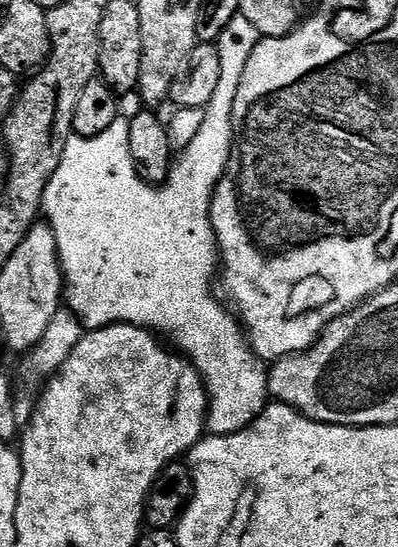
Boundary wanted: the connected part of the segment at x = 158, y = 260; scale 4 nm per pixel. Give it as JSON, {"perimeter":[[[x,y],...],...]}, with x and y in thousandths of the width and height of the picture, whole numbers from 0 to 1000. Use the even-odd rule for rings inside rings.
{"perimeter":[[[588,42],[540,77],[550,115],[560,115],[550,161],[530,188],[513,197],[515,216],[500,243],[472,269],[452,274],[412,338],[377,338],[354,322],[324,267],[327,216],[299,210],[279,232],[249,247],[186,247],[173,252],[143,322],[123,329],[108,369],[111,395],[141,430],[148,452],[171,563],[224,605],[264,601],[271,594],[344,594],[417,618],[437,616],[515,698],[525,720],[515,782],[540,799],[611,788],[656,762],[656,753],[681,733],[668,662],[638,645],[603,585],[535,545],[535,512],[545,503],[550,506],[550,446],[545,424],[535,419],[538,353],[568,329],[575,293],[590,287],[590,177],[621,108],[631,108],[631,93],[648,73],[651,62],[638,46]]]}

